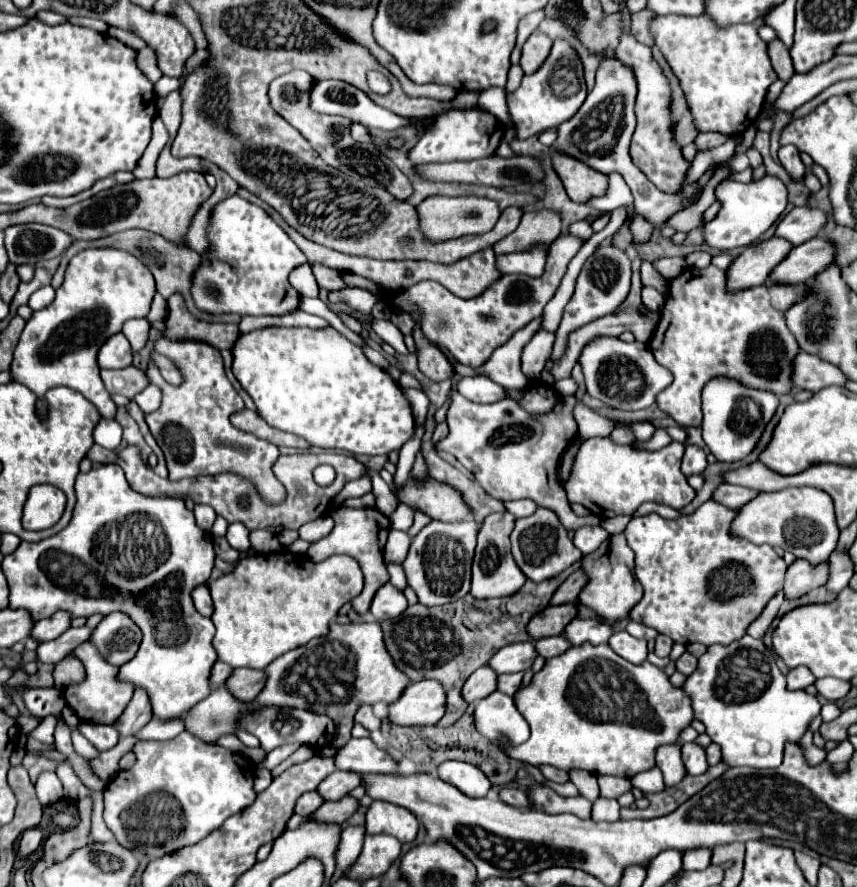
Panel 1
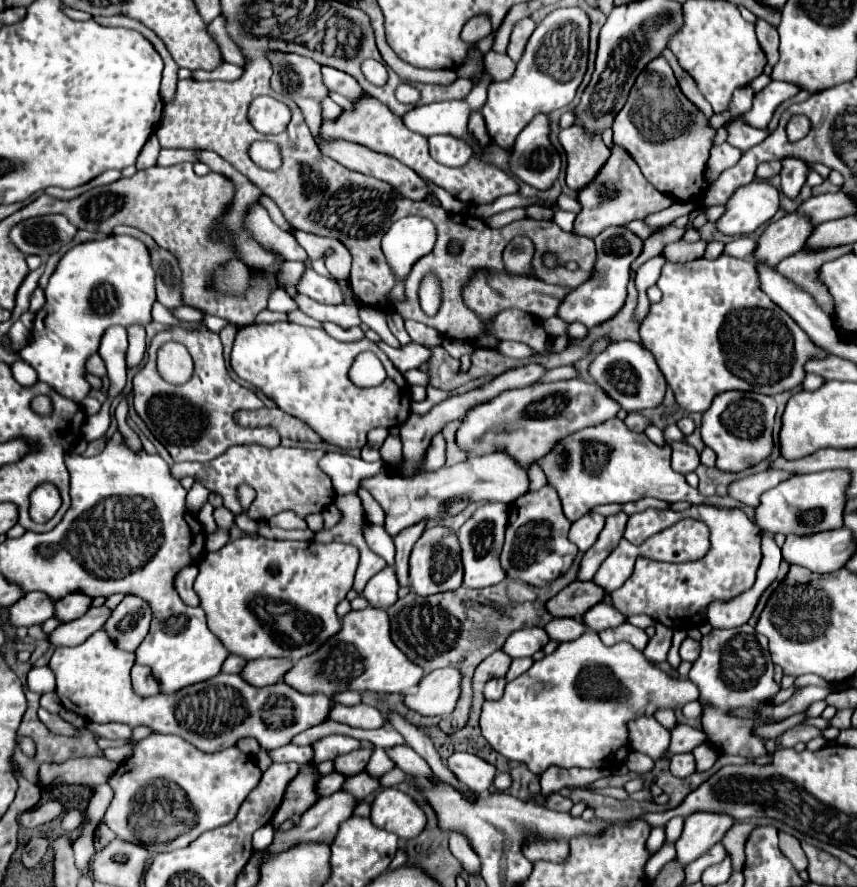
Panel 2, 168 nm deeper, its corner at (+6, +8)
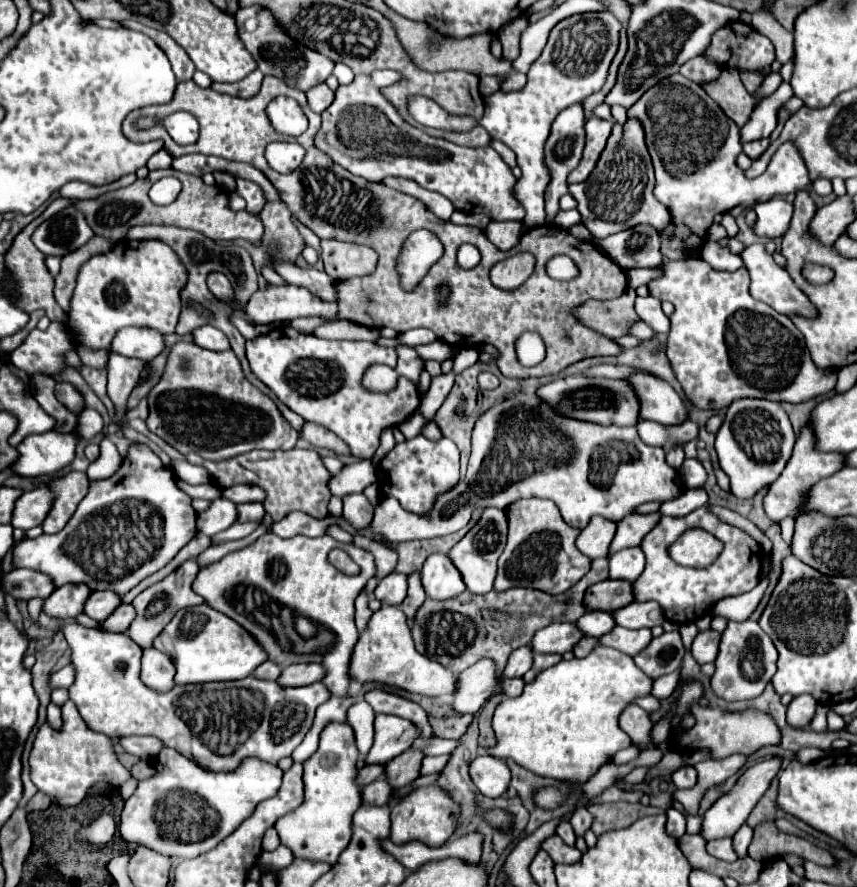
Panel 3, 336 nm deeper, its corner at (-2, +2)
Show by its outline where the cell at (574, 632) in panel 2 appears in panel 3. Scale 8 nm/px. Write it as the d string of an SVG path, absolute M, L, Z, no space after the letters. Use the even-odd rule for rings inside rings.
M590 610L576 624L586 636L596 636L596 638L604 636L616 626L612 612L602 612L602 610Z

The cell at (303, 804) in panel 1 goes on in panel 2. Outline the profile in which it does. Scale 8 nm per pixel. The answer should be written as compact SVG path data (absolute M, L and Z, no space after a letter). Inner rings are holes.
M332 772L332 774L328 774L328 776L320 776L318 780L316 780L316 794L322 798L322 796L330 796L330 792L338 792L338 788L342 786L342 782L344 782L346 778L342 776L342 774L338 774L338 772Z

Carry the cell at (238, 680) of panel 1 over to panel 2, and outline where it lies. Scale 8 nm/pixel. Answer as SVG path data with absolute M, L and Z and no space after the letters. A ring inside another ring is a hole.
M258 658L258 660L248 660L240 676L248 684L254 684L258 688L280 682L290 668L292 668L292 660L288 658Z

